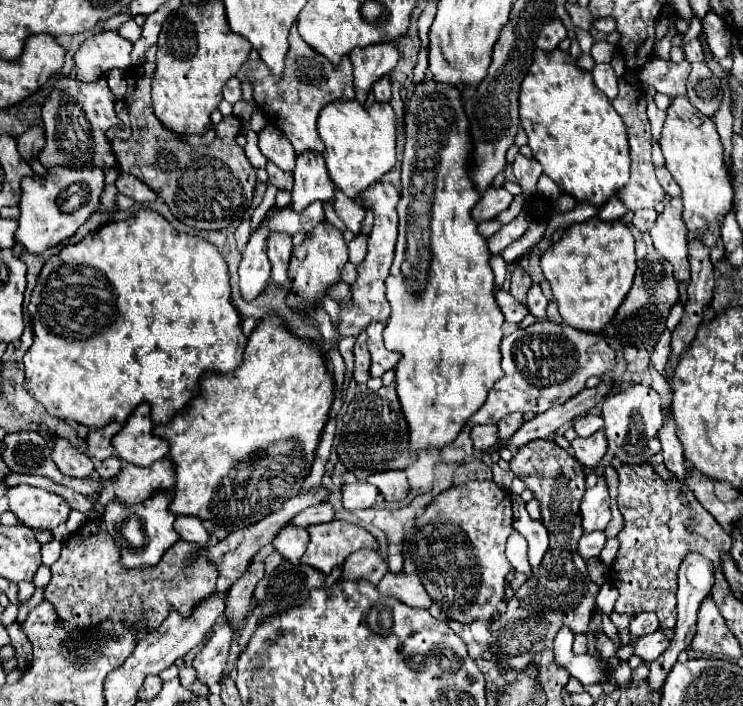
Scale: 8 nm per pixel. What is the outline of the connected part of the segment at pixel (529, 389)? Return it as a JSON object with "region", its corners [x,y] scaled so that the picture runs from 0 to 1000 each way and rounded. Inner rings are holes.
{"region":[[[739,453],[720,456],[717,462],[699,465],[696,470],[680,476],[677,484],[674,484],[674,501],[677,501],[680,533],[674,538],[669,538],[669,544],[664,544],[653,572],[629,595],[629,603],[615,618],[615,623],[610,623],[610,629],[604,629],[604,635],[594,635],[594,640],[591,640],[594,654],[626,654],[634,646],[634,640],[637,640],[637,629],[634,629],[634,620],[631,620],[634,603],[639,603],[639,601],[669,601],[680,586],[688,586],[688,584],[728,586],[728,584],[739,581],[742,575],[758,572],[760,567],[777,561],[787,550],[790,535],[814,533],[828,516],[828,499],[820,493],[812,473],[793,476],[793,470],[771,470],[771,465],[760,465],[760,459],[747,459],[747,456],[739,456]]]}

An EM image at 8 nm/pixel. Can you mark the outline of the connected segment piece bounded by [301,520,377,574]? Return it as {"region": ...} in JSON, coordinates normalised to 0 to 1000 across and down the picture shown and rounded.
{"region":[[[464,737],[421,742],[421,748],[413,751],[419,765],[413,782],[405,788],[405,799],[421,802],[437,813],[462,799],[464,790],[483,776],[507,776],[507,765],[491,748]]]}

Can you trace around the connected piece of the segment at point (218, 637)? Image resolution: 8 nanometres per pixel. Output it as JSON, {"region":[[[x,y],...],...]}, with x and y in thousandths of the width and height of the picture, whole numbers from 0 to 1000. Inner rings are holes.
{"region":[[[303,881],[300,887],[287,892],[284,904],[276,909],[271,924],[262,929],[260,946],[265,949],[265,958],[279,972],[287,972],[297,963],[300,949],[306,943],[311,907],[314,907],[314,892],[311,892],[311,884]]]}

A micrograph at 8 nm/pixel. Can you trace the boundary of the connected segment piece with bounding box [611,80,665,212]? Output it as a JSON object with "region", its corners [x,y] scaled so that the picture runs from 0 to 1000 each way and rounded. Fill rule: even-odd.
{"region":[[[833,113],[833,136],[822,147],[844,178],[847,210],[849,210],[849,252],[836,266],[836,272],[830,278],[844,292],[844,297],[852,297],[852,300],[857,300],[863,295],[882,295],[892,283],[895,269],[890,266],[890,261],[882,252],[882,232],[876,227],[876,198],[879,198],[879,193],[876,193],[873,167],[871,167],[871,159],[868,159],[868,153],[871,153],[868,150],[868,136],[865,136],[863,125],[857,125],[852,119],[844,119],[841,113]]]}

